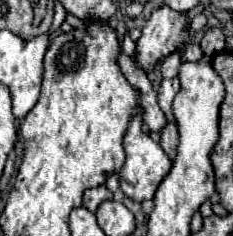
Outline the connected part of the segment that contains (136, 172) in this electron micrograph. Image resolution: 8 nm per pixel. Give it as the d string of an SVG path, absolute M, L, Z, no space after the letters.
M139 106L137 112L130 121L130 127L124 135L124 151L126 151L126 163L120 169L120 189L124 191L126 197L134 199L134 201L144 201L144 199L152 199L158 185L162 183L162 179L168 175L170 171L170 159L164 153L164 149L160 147L160 143L152 141L150 135L146 131L142 131L142 108Z

